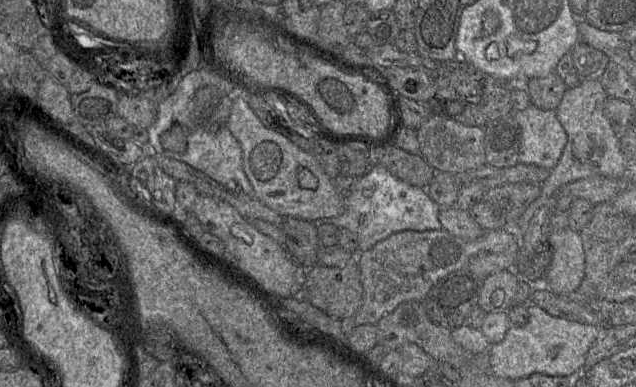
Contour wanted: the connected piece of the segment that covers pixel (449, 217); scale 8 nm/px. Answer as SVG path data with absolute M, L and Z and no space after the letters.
M456 207L441 209L438 215L442 229L465 241L479 239L486 232L469 215Z

